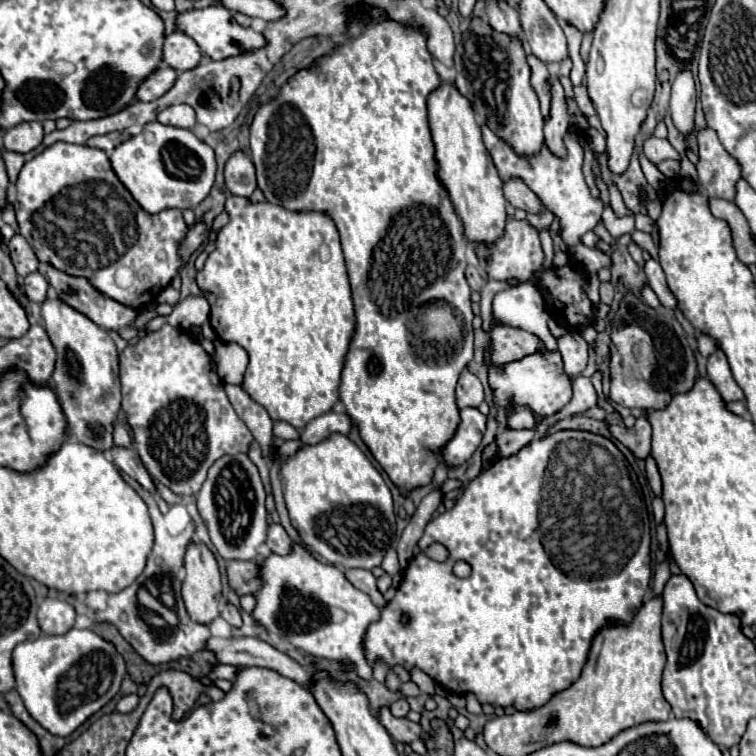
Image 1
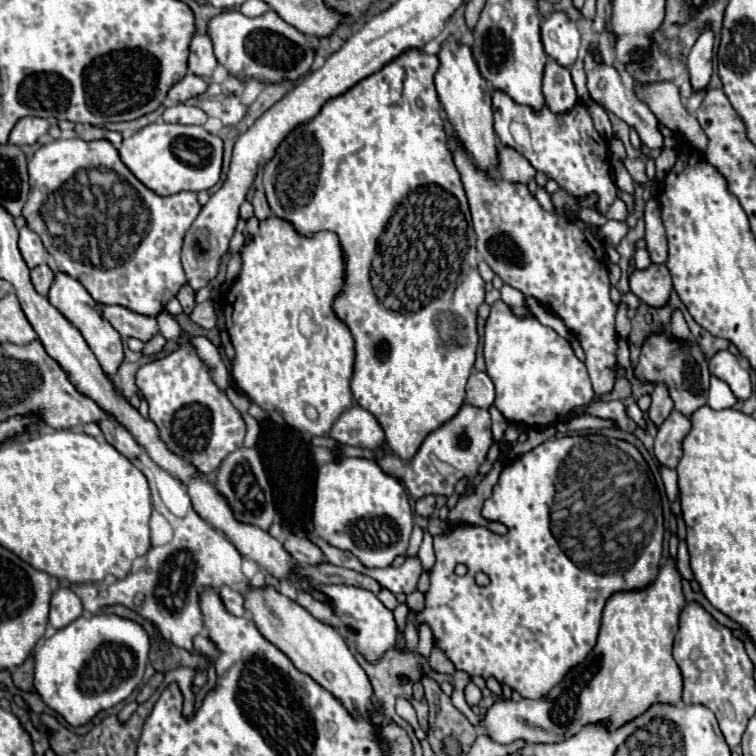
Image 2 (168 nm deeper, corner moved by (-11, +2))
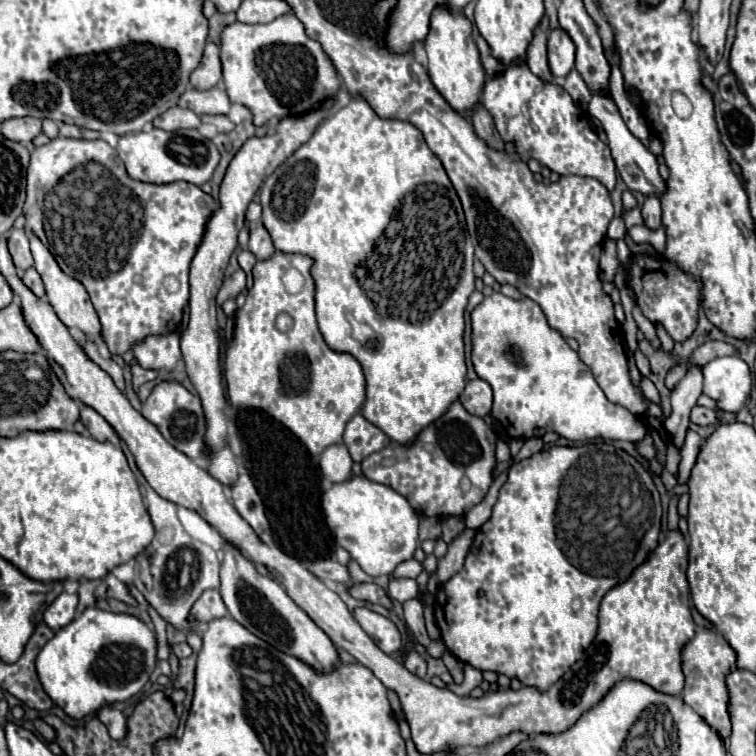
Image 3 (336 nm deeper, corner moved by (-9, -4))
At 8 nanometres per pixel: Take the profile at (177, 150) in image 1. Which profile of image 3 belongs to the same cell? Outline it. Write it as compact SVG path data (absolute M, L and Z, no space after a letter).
M152 128L148 132L126 134L118 140L116 152L120 160L124 162L130 178L140 182L152 182L152 184L168 184L174 180L186 180L186 182L202 186L204 182L212 178L212 172L220 160L218 148L208 138L200 136L198 130L166 132L160 128Z

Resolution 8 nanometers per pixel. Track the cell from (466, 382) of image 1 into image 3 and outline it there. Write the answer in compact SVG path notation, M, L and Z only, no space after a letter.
M480 378L470 380L464 388L464 392L460 394L460 402L470 414L486 416L492 408L492 388L490 388L490 384L480 380Z

